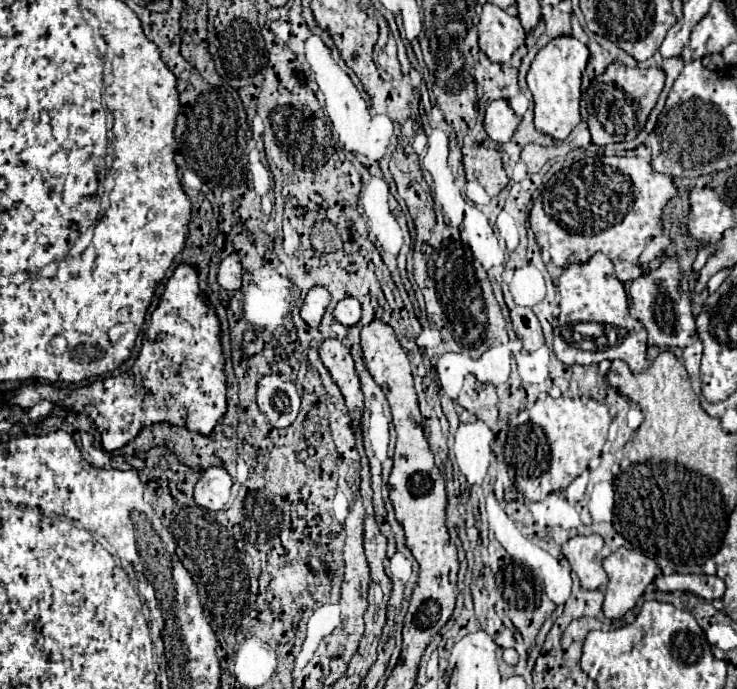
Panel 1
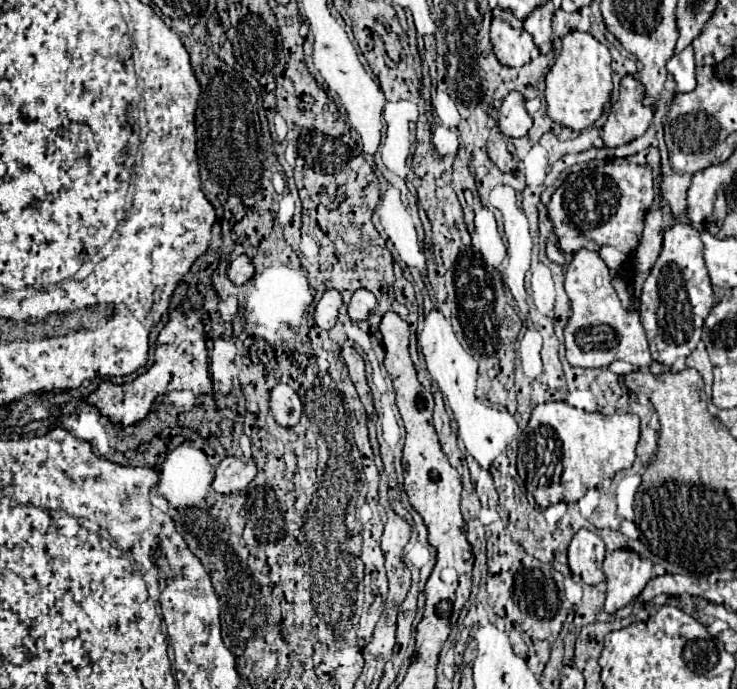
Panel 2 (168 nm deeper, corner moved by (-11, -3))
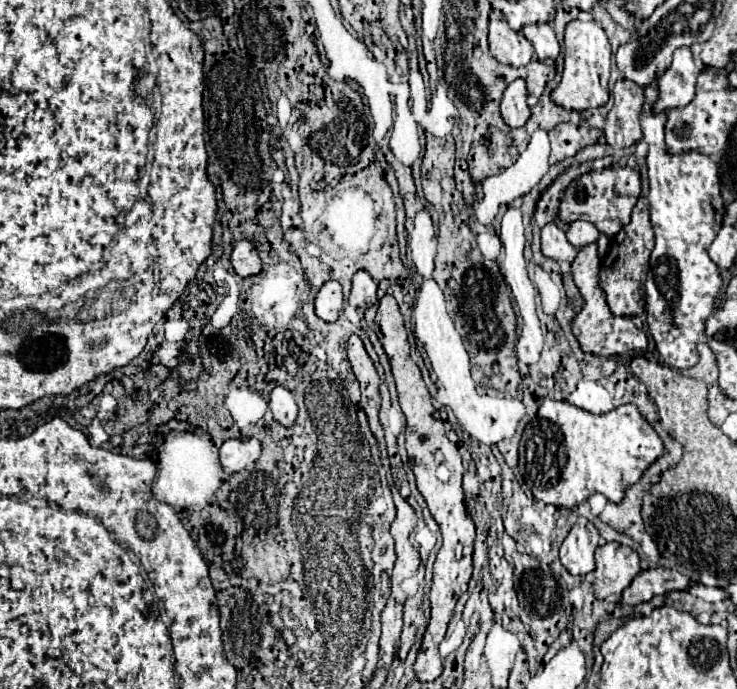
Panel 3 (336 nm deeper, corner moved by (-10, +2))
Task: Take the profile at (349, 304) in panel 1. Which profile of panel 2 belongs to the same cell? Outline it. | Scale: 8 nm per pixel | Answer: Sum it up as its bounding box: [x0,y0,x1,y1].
[349,289,377,321]

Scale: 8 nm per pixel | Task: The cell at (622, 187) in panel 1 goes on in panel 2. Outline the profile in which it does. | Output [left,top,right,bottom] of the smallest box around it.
[547,163,655,255]

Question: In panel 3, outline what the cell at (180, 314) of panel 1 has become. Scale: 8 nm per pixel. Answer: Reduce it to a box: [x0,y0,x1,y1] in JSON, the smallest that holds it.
[152,342,184,368]

